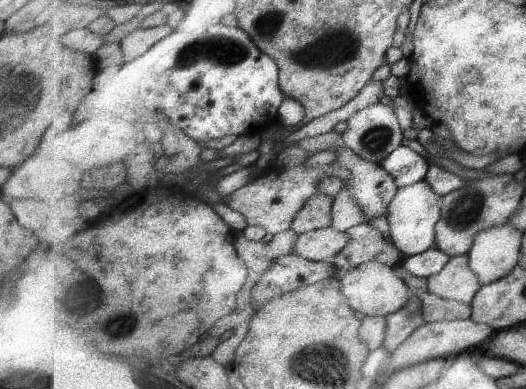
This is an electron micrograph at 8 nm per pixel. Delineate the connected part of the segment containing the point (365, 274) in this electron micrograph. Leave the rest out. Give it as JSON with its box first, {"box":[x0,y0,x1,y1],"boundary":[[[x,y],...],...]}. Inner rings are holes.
{"box":[341,261,414,316],"boundary":[[[369,261],[347,272],[346,277],[341,278],[342,291],[348,299],[348,303],[365,316],[389,316],[400,311],[409,304],[414,295],[414,289],[404,280],[404,273],[395,267],[385,263]]]}

